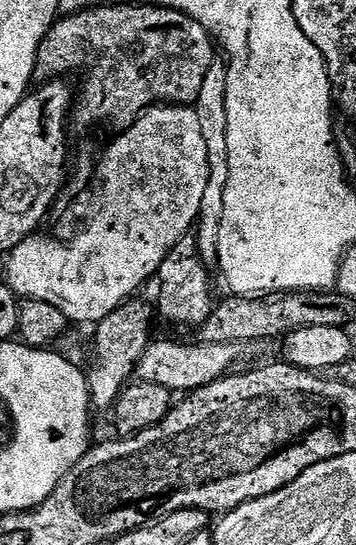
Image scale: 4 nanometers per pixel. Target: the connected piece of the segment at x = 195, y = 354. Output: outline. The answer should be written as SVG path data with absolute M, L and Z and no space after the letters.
M152 339L147 345L145 354L139 359L137 376L139 380L153 382L157 386L165 386L173 394L196 392L199 388L217 382L228 375L231 368L245 352L242 344L178 344L175 340Z

